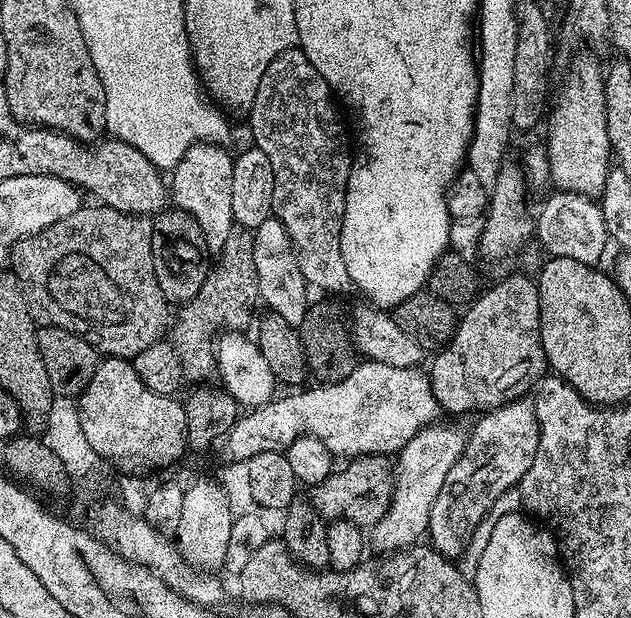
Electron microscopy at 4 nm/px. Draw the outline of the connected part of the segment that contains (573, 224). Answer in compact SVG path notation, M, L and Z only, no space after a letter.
M556 192L553 195L553 198L545 200L540 215L535 215L535 241L540 241L549 250L547 253L551 257L569 258L587 266L596 266L604 254L604 245L610 242L599 201L585 194Z

